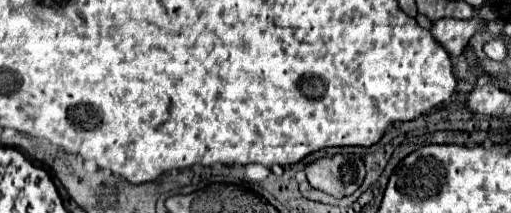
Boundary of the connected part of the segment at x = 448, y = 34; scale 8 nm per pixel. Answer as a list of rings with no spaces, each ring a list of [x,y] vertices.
[[[445,17],[434,21],[429,31],[452,57],[458,57],[462,55],[464,51],[462,47],[466,47],[470,37],[482,31],[484,23],[485,21],[477,17],[471,19]]]

